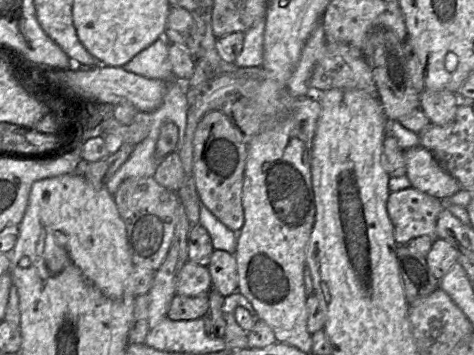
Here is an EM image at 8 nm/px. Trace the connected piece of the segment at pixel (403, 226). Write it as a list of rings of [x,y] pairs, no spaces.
[[[413,187],[391,192],[387,212],[394,226],[396,242],[406,245],[420,236],[437,238],[437,221],[446,209],[445,202]]]

